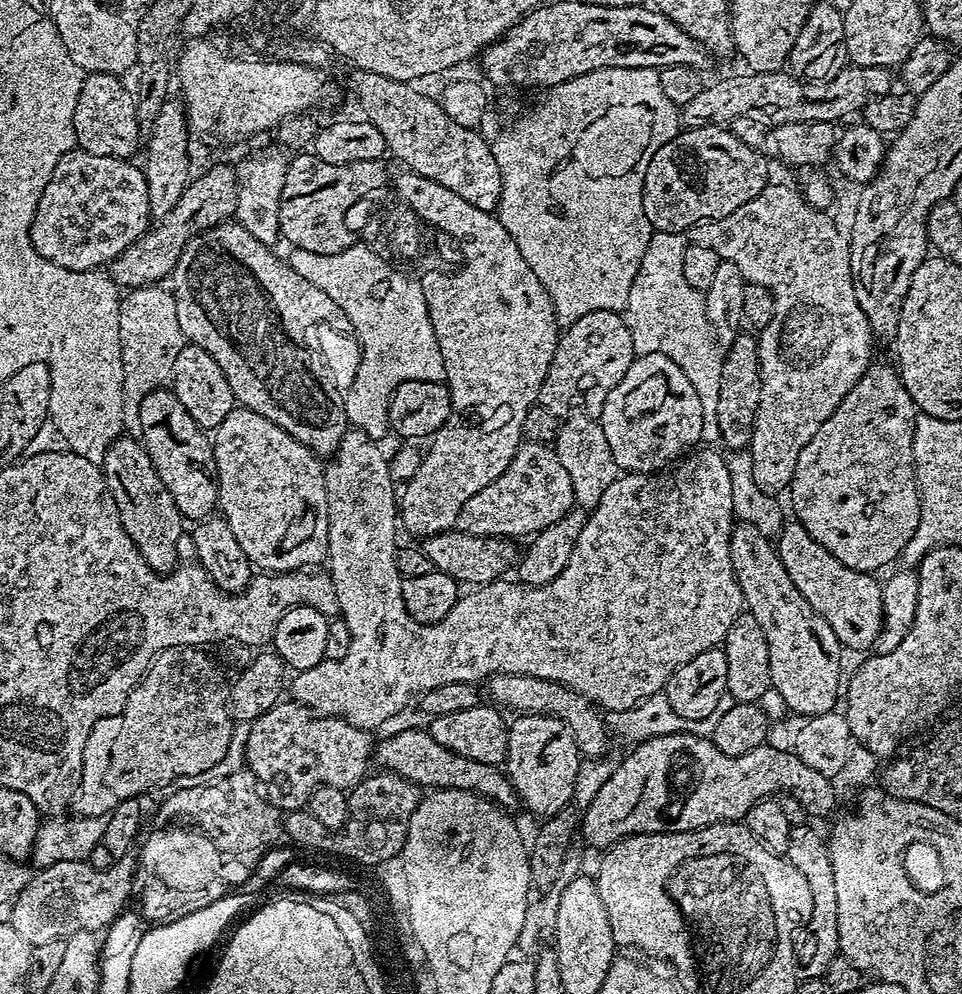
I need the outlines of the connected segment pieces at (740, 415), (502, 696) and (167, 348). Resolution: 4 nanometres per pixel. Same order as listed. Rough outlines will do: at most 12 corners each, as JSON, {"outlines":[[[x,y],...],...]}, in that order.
{"outlines":[[[753,335],[724,356],[716,417],[731,451],[751,445],[761,406]],[[501,674],[487,681],[501,709],[551,714],[585,757],[605,754],[601,709],[551,680]],[[133,288],[120,305],[127,371],[173,379],[186,341],[176,297]]]}

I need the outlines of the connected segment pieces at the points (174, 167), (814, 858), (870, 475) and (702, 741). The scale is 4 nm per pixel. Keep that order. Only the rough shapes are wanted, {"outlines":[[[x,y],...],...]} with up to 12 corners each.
{"outlines":[[[169,98],[147,137],[153,217],[174,210],[194,175],[190,125]],[[811,823],[793,827],[786,859],[814,894],[798,972],[820,978],[841,955],[834,866]],[[873,363],[802,446],[795,519],[842,566],[920,521],[918,409]],[[687,730],[637,743],[582,814],[607,850],[740,822],[791,794],[836,808],[795,751],[724,754]]]}

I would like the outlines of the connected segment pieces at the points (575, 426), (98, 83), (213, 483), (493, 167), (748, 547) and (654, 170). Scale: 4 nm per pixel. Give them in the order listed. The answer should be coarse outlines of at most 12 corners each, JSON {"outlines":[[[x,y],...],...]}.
{"outlines":[[[568,416],[554,447],[576,504],[602,502],[622,472],[599,419]],[[85,75],[77,145],[119,160],[142,148],[137,97],[119,75]],[[175,391],[142,412],[142,443],[180,513],[220,503],[213,441]],[[351,74],[391,155],[480,210],[491,143],[407,81]],[[733,527],[731,562],[800,718],[833,711],[846,652],[777,545]],[[719,124],[677,132],[646,166],[657,232],[734,214],[766,157]]]}

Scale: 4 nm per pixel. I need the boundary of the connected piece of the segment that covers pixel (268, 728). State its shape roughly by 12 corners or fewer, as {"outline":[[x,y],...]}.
{"outline":[[281,702],[252,721],[246,762],[286,809],[352,790],[369,729]]}

